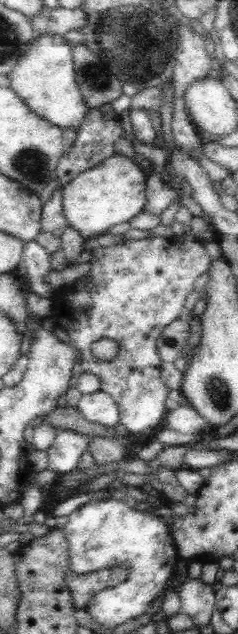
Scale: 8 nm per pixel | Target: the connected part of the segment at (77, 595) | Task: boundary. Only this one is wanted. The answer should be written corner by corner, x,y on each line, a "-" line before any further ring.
113,567
77,574
69,571
66,574
66,583
70,588
74,607
78,610
87,608
93,595
97,595
115,585
121,584
127,576
125,567

